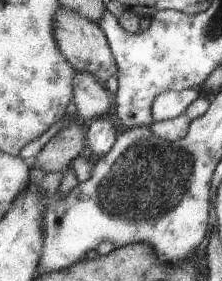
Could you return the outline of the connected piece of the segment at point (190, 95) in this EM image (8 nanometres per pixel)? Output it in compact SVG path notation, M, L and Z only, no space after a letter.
M186 88L183 90L164 90L153 99L152 119L169 120L184 113L184 110L200 95L200 90Z

